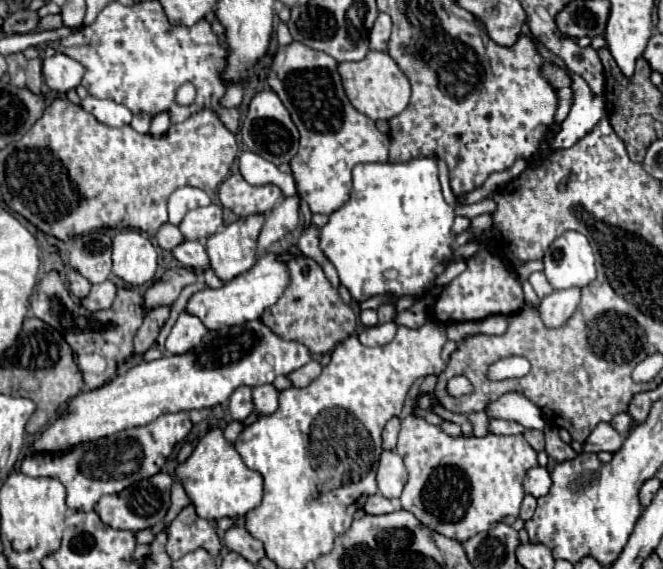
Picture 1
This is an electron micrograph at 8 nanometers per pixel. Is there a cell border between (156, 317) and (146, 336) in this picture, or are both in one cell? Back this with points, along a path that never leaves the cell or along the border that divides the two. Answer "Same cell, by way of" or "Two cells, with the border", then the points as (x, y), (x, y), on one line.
Same cell, by way of (145, 325)

